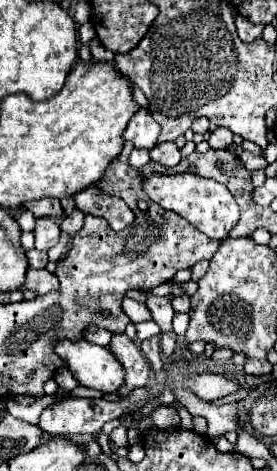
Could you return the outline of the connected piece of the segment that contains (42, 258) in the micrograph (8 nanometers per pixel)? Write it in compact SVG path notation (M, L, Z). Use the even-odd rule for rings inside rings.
M28 250L26 252L26 258L28 258L28 264L30 268L46 268L48 264L48 254L46 252L40 252L40 250Z

